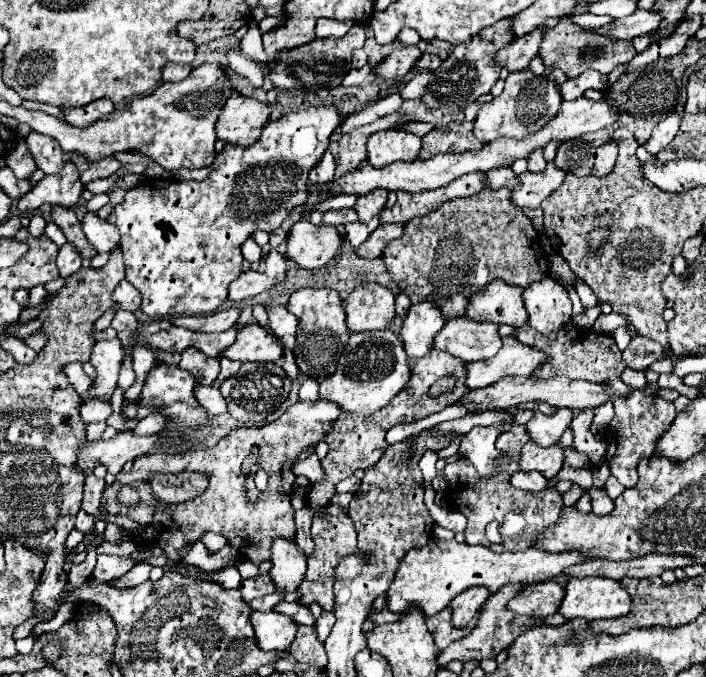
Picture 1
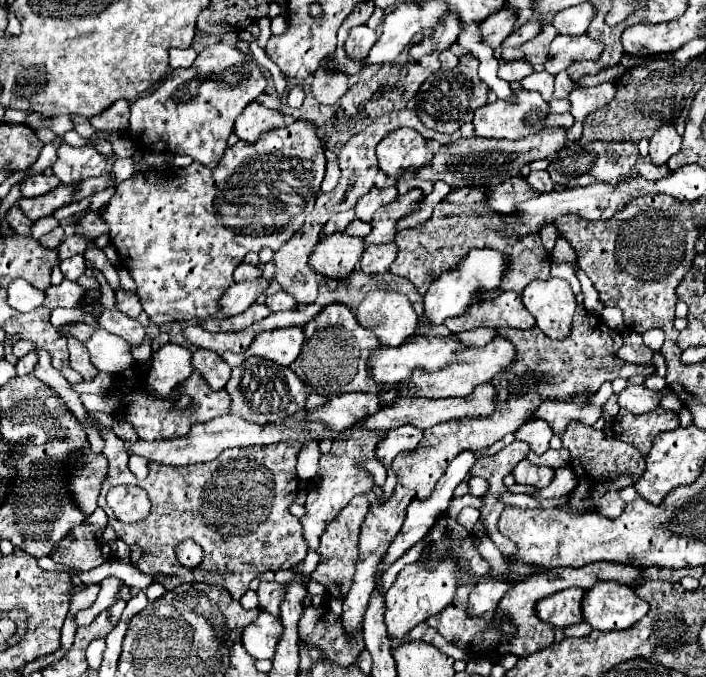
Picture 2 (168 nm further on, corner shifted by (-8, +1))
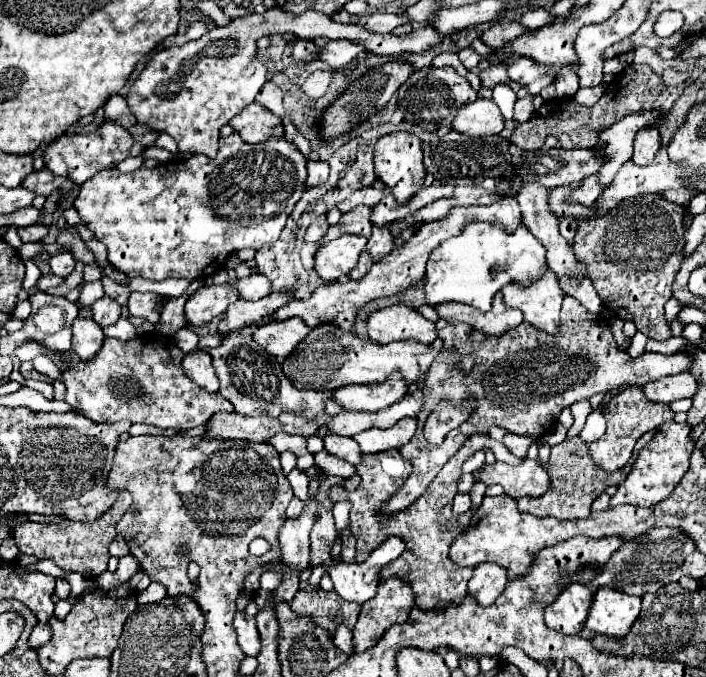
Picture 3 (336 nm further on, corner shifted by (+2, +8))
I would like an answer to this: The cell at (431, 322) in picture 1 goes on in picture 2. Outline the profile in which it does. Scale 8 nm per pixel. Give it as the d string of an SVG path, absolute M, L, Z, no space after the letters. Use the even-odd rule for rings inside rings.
M471 249L467 257L459 263L457 269L443 273L439 279L435 279L425 293L425 317L431 325L443 325L445 319L457 317L465 313L465 309L475 303L473 297L477 297L481 291L497 289L501 285L501 275L505 269L505 255L493 249Z

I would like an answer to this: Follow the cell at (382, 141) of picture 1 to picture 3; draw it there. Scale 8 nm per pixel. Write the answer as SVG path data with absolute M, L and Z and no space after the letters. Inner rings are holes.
M393 132L379 138L375 144L375 174L385 186L391 188L391 194L399 204L407 204L421 190L421 184L425 180L421 140L409 132Z

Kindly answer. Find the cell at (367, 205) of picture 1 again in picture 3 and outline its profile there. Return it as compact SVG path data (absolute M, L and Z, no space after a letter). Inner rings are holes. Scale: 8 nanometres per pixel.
M361 188L361 190L353 192L347 200L339 202L337 208L345 214L345 212L349 212L351 208L355 208L355 206L359 206L359 204L363 204L363 206L375 206L375 204L381 200L381 196L383 196L381 190L375 190L375 188Z

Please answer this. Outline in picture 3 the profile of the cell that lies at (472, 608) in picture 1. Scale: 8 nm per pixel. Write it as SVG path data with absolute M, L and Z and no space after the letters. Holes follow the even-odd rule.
M485 562L481 566L475 566L473 570L473 576L469 580L469 594L481 606L489 606L503 594L505 584L507 570L501 570L501 566L493 566L493 562Z

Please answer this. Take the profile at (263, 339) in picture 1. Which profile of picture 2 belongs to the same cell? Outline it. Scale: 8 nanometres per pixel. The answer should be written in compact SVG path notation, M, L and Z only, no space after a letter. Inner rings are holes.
M283 327L273 331L263 331L247 349L249 355L263 357L275 361L279 365L291 365L303 345L303 329L301 327Z

